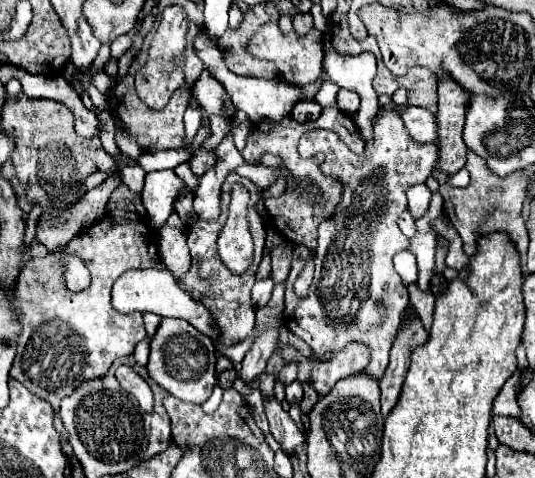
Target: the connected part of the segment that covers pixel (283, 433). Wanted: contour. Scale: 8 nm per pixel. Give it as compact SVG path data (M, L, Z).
M275 396L263 398L263 404L265 404L265 414L267 414L267 420L269 420L271 434L283 446L283 452L293 450L297 444L301 444L305 440L299 426L291 420L291 416L283 410L281 402L277 402Z

